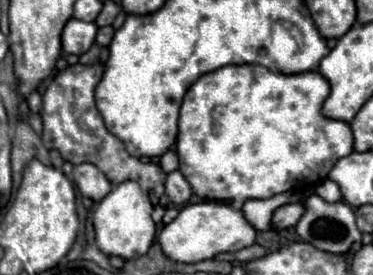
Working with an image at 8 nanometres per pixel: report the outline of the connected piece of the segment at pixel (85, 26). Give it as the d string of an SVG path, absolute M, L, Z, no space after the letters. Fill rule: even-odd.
M72 18L64 26L64 32L62 32L62 50L64 50L64 54L80 56L80 54L88 52L90 46L94 44L94 40L96 40L96 32L98 32L96 24Z

